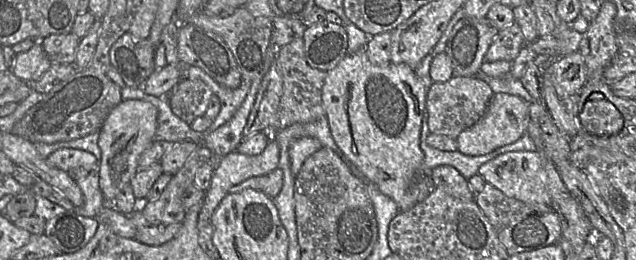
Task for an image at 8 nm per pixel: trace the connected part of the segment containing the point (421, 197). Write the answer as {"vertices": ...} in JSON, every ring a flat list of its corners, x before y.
{"vertices":[[364,49,348,53,333,69,327,71,322,87,322,104,331,135,342,153,384,195,393,199,400,212,424,201,436,187,423,168,421,136,424,126,427,88,413,68,404,63,373,65]]}

